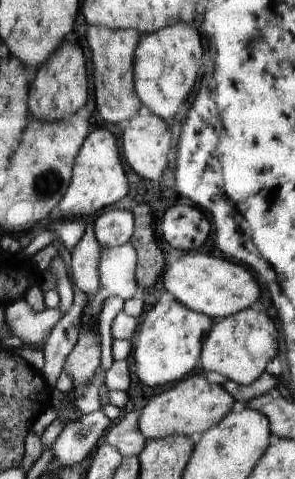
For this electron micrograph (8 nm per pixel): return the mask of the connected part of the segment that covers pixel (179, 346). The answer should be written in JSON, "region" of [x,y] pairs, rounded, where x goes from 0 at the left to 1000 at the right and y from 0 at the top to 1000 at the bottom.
{"region":[[[556,612],[546,628],[498,653],[464,710],[451,716],[458,779],[471,791],[505,808],[553,808],[654,779],[678,749],[688,714],[729,672],[692,653],[631,643],[580,614]]]}

